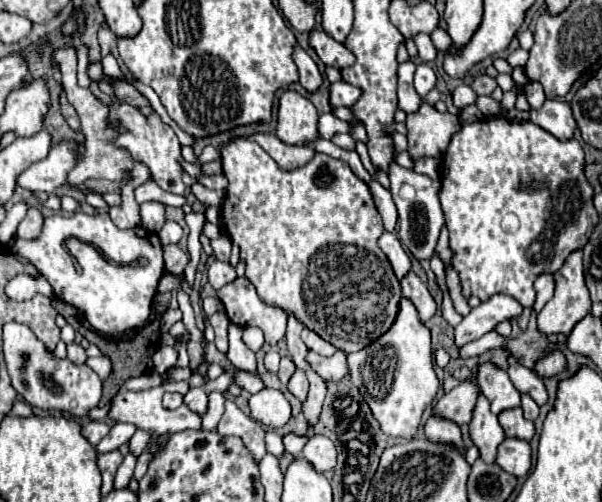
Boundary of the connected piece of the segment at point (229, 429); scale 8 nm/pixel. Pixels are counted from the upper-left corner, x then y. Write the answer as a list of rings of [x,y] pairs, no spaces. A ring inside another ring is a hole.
[[[226,399],[226,411],[218,423],[218,433],[220,435],[236,435],[244,441],[244,445],[248,447],[248,451],[252,453],[254,461],[260,463],[262,457],[266,455],[266,447],[264,447],[264,425],[248,419],[230,399]]]

